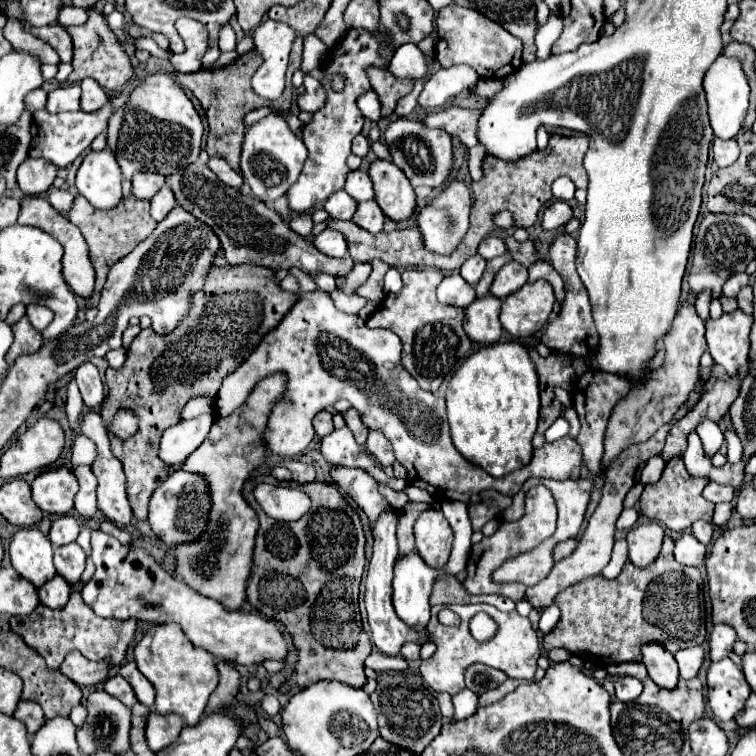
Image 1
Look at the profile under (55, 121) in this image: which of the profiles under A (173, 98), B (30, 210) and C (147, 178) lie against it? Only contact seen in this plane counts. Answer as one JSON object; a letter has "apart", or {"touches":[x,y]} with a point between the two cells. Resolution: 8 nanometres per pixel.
{"A":{"touches":[107,121]},"B":"apart","C":"apart"}

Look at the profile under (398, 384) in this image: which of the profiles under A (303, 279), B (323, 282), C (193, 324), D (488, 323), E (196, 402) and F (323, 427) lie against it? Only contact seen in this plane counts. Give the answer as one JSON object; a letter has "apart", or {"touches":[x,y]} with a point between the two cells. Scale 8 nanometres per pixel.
{"A":{"touches":[309,291]},"B":{"touches":[324,290]},"C":{"touches":[256,344]},"D":"apart","E":{"touches":[213,404]},"F":{"touches":[312,421]}}

